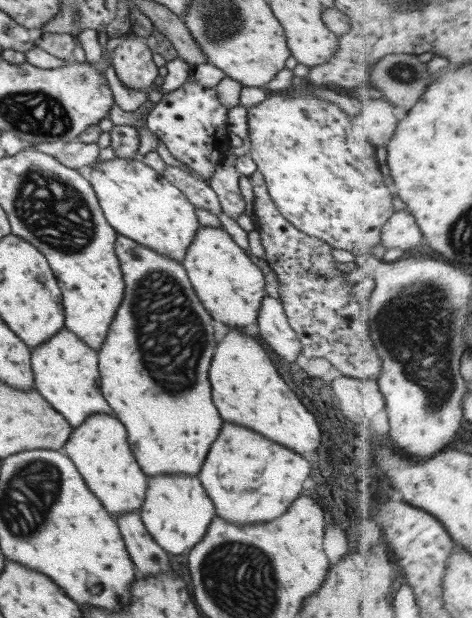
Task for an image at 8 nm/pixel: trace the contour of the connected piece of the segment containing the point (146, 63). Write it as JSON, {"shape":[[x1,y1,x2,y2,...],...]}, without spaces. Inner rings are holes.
{"shape":[[129,34,110,56,116,77,130,90,147,90,158,74,158,67,151,60,152,52,144,40]]}

